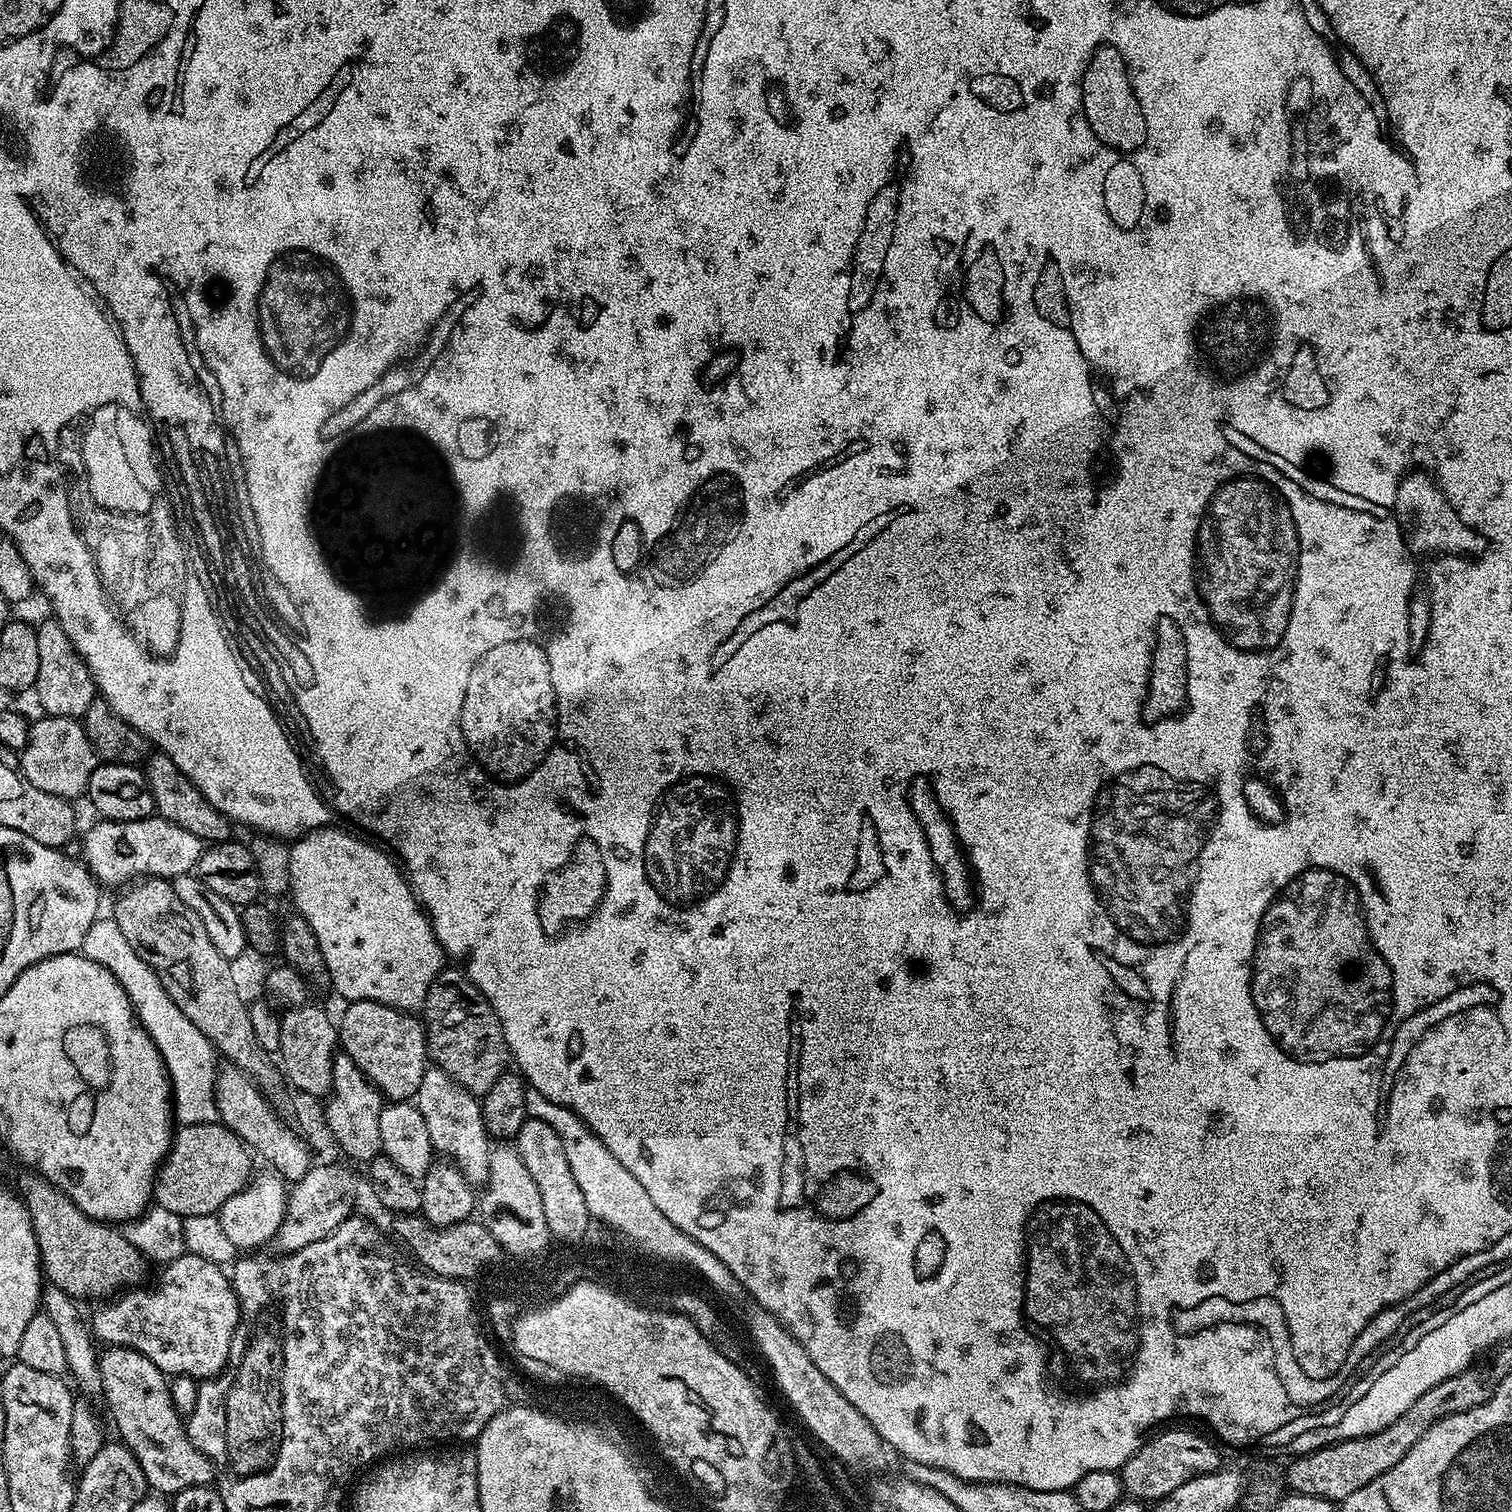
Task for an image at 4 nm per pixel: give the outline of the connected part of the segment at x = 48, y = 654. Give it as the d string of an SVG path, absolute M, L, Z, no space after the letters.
M55 618L47 619L36 628L38 678L34 685L34 693L36 692L47 715L82 718L88 707L98 699L96 678L90 674L88 661L77 654L70 638L66 638L66 630L62 630L60 621Z

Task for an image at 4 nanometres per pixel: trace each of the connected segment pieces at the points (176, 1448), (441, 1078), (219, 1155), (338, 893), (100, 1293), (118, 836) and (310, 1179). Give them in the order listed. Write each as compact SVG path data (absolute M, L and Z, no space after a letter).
M108 1346L98 1357L104 1387L102 1400L108 1403L108 1412L120 1435L117 1437L138 1458L149 1489L156 1494L175 1494L190 1486L211 1485L216 1479L216 1468L190 1442L182 1414L172 1401L170 1380L165 1372L132 1348Z
M429 1066L422 1074L422 1086L418 1086L414 1103L426 1121L426 1130L430 1130L433 1149L455 1164L469 1184L483 1185L488 1179L490 1137L484 1129L481 1101L458 1082L454 1082L450 1074L441 1068Z
M180 1124L172 1145L156 1172L154 1200L183 1218L213 1215L234 1194L238 1194L254 1175L253 1153L225 1124Z
M340 826L307 832L289 847L288 853L290 897L296 903L295 911L306 920L318 940L333 990L344 1002L382 1002L411 1013L423 1009L430 982L445 967L446 953L401 865L383 847L369 844Z
M32 1170L25 1173L20 1180L18 1195L30 1214L30 1222L40 1251L42 1272L51 1287L62 1290L77 1302L100 1302L105 1298L115 1297L121 1290L131 1289L143 1281L140 1279L144 1276L146 1257L123 1237L117 1227L107 1222L91 1220L81 1208L74 1206L72 1199L61 1188L51 1184L47 1178Z
M155 814L142 818L141 820L106 820L101 819L84 836L83 863L87 864L88 871L96 877L101 885L120 884L127 885L141 878L159 878L161 880L173 880L175 876L181 876L195 869L201 854L206 847L205 841L199 840L190 830L182 830L169 820Z
M313 1163L312 1169L302 1179L295 1181L287 1189L288 1212L284 1215L282 1226L278 1226L274 1241L275 1251L283 1254L302 1250L321 1238L326 1238L342 1221L353 1215L352 1203L356 1200L356 1176L340 1164Z

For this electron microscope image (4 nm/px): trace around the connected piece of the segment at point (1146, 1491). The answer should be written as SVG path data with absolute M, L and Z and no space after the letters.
M1176 1426L1171 1430L1155 1433L1155 1436L1145 1441L1145 1444L1126 1461L1124 1467L1119 1469L1120 1481L1124 1484L1125 1493L1131 1499L1141 1502L1165 1500L1170 1493L1178 1490L1178 1486L1182 1486L1182 1482L1190 1482L1190 1478L1205 1476L1207 1472L1215 1472L1221 1467L1219 1452L1221 1449L1207 1435L1199 1431L1196 1431L1197 1433L1188 1431L1192 1430Z

